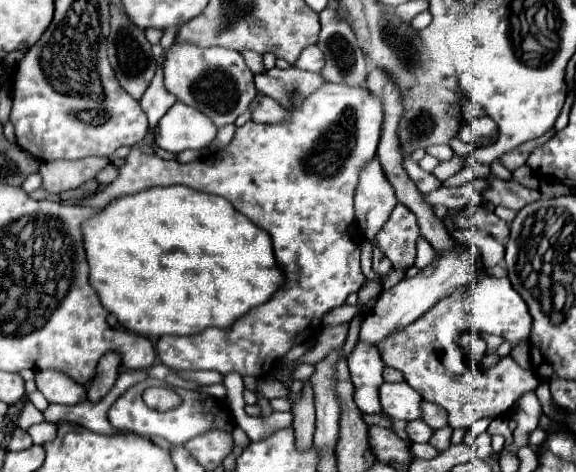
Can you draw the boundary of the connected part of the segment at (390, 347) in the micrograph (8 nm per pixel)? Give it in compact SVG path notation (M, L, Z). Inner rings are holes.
M461 288L456 290L447 299L442 299L440 303L436 303L428 313L424 313L420 319L416 319L412 325L408 325L406 329L400 329L396 333L392 333L388 339L384 339L378 349L380 349L380 355L384 359L386 365L398 369L404 373L404 379L406 383L410 383L426 401L432 401L432 403L438 403L440 407L446 409L448 413L448 425L452 429L470 429L478 419L496 419L496 417L506 417L512 409L512 405L528 391L534 391L538 381L536 377L528 371L528 369L522 369L510 355L502 357L498 361L498 365L494 367L488 367L488 369L470 369L464 361L464 353L462 353L462 347L456 343L456 335L460 335L464 332L459 332L457 326L454 326L454 319L456 313L462 313L461 303L459 297L464 293L460 291Z

